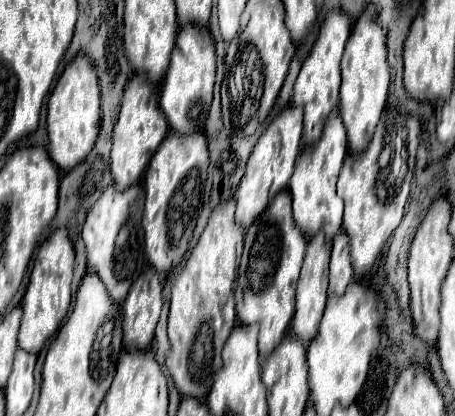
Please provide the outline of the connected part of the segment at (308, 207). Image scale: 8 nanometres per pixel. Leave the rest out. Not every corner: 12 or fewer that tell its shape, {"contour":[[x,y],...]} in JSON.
{"contour":[[332,115],[290,179],[294,221],[332,239],[342,225],[336,179],[348,153]]}

